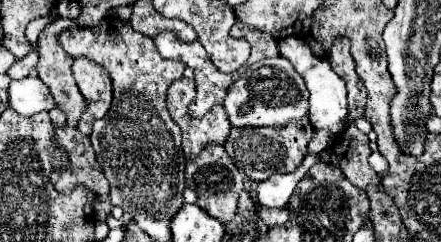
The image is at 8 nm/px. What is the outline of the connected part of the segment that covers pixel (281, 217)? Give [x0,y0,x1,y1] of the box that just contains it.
[260,206,290,226]

